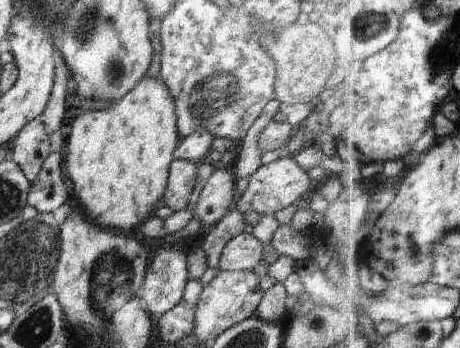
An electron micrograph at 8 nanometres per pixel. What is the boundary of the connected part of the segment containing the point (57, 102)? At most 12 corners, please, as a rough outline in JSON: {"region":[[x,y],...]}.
{"region":[[54,57],[54,85],[39,120],[53,134],[65,131],[65,96],[69,72]]}

